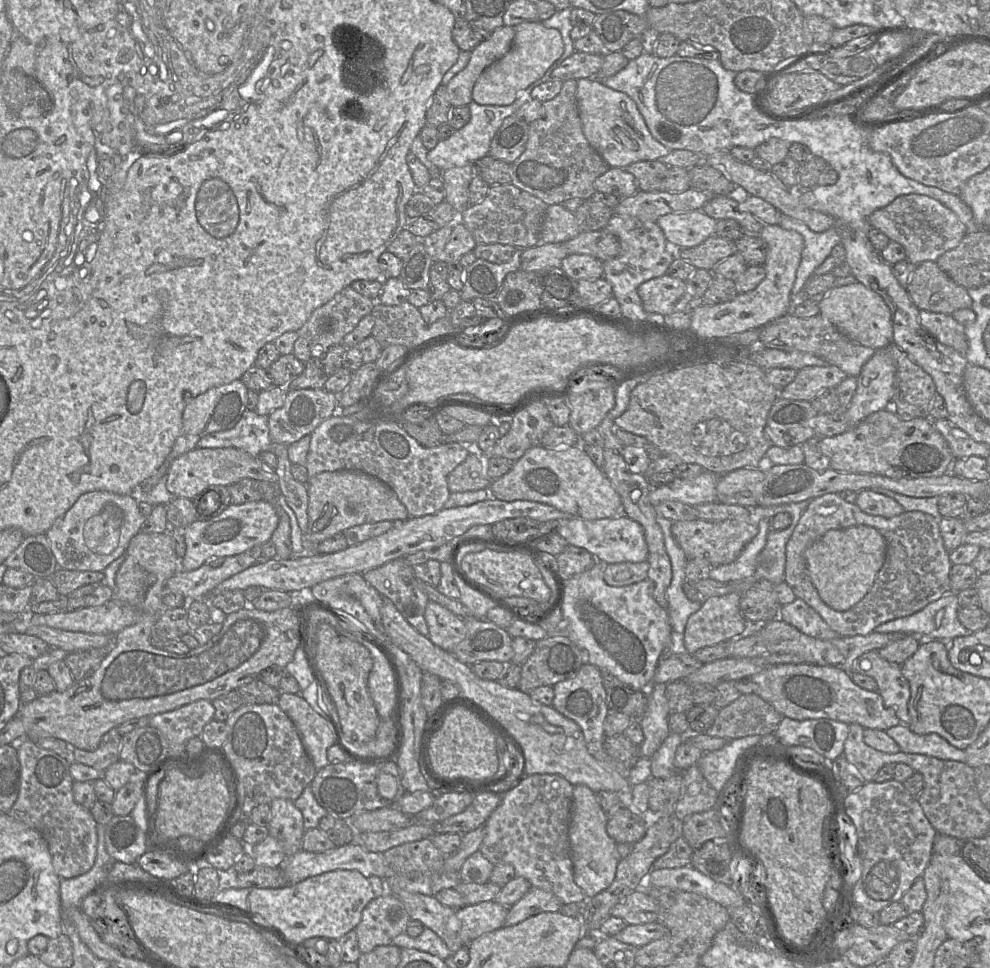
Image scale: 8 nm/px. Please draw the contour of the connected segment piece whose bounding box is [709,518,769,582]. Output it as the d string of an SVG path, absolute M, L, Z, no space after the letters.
M760 519L757 529L756 536L747 544L740 556L730 564L711 568L709 578L717 582L755 580L758 555L766 546L769 532L769 519Z

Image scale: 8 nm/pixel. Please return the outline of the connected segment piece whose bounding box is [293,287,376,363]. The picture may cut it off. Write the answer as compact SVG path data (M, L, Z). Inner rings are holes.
M352 287L343 289L329 302L315 309L297 331L298 338L294 343L293 355L303 363L321 357L330 347L341 344L345 335L351 332L364 316L371 313L375 303L376 300L363 296Z

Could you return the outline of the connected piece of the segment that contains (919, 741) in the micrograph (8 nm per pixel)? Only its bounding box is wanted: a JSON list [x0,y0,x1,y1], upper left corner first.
[885,723,966,761]

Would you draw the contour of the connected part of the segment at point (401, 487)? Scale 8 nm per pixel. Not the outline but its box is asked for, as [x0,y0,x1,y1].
[306,414,473,517]

